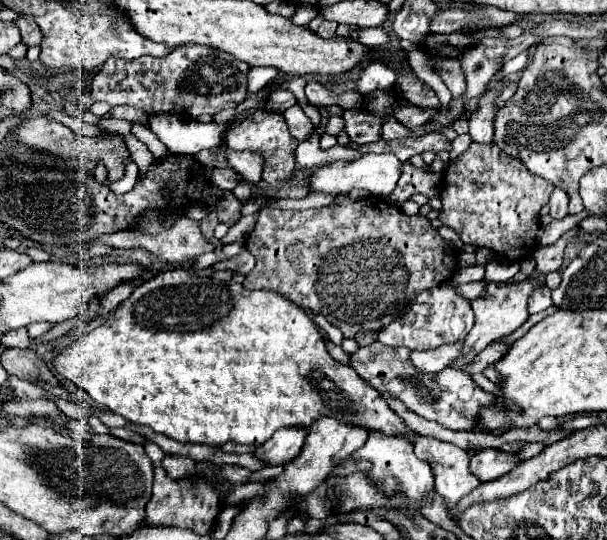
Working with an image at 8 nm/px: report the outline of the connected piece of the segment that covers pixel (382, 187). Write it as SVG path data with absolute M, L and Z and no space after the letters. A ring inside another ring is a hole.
M386 152L386 154L364 154L360 160L350 162L350 164L334 162L330 166L318 168L318 172L308 178L310 180L308 186L312 190L318 190L318 192L334 192L334 194L338 194L338 192L346 194L346 192L350 192L354 188L364 188L364 190L368 190L374 196L384 196L386 198L396 188L396 182L400 178L400 174L402 174L402 162L392 152Z

